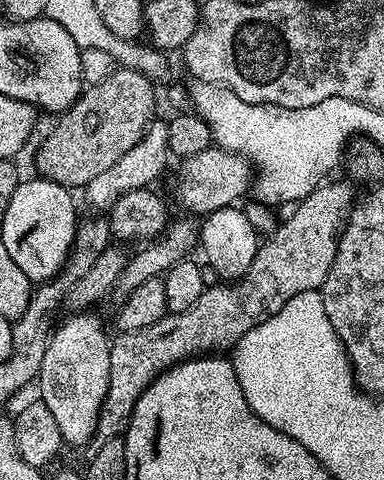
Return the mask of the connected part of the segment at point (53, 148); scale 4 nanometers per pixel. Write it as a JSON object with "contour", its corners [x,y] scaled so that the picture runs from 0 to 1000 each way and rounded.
{"contour":[[[307,142],[299,154],[289,154],[271,169],[224,179],[198,213],[146,246],[151,252],[143,265],[104,302],[91,327],[99,352],[94,358],[109,371],[138,375],[182,394],[227,388],[370,290],[404,248],[404,190],[404,177],[372,154],[326,142]]]}

